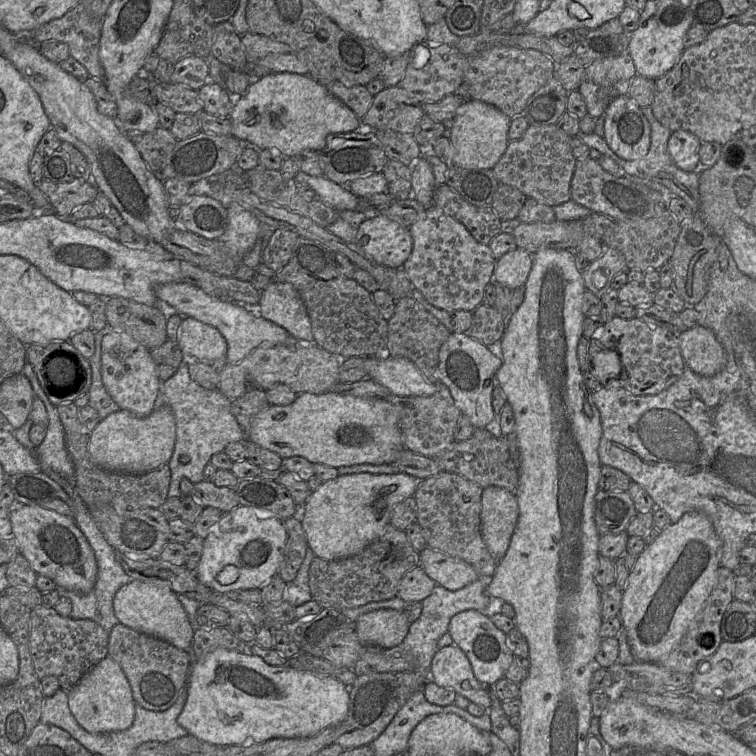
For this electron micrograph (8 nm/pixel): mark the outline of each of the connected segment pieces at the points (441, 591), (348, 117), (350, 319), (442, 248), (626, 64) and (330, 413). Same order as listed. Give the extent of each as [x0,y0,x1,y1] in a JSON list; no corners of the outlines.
[[401,577,492,684],[229,72,360,158],[274,237,388,358],[402,205,496,312],[577,53,636,119],[246,392,406,468]]

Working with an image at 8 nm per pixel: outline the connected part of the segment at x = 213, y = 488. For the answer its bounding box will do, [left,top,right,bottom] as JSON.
[191,481,240,513]

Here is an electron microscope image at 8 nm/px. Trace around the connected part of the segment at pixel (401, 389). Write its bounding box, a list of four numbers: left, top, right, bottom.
[369,357,437,396]

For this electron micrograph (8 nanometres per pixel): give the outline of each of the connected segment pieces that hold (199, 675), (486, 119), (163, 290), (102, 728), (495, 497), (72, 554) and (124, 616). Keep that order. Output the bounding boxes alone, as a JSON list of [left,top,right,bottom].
[[177,648,350,746],[449,100,511,169],[155,281,290,363],[68,656,135,734],[481,486,519,561],[10,504,97,593],[113,579,194,652]]

